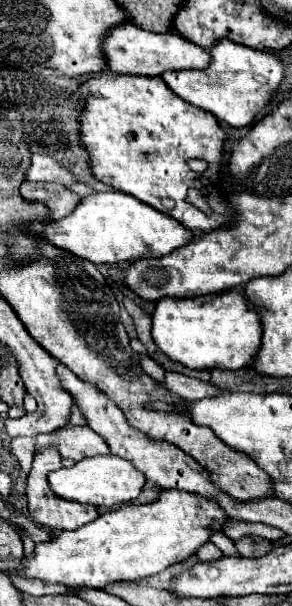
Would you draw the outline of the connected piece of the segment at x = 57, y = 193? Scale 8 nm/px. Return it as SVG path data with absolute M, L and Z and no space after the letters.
M24 181L20 187L20 193L30 203L42 203L50 211L50 219L60 219L72 213L72 207L76 207L76 201L80 201L78 195L68 191L64 185L56 183L30 183Z

